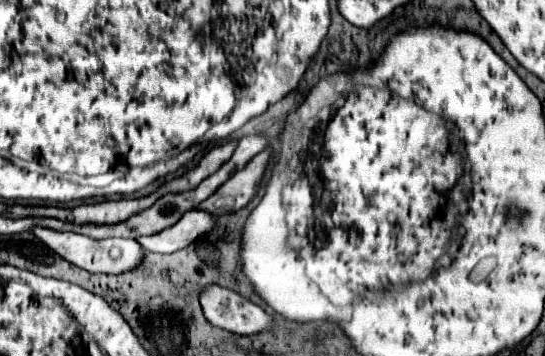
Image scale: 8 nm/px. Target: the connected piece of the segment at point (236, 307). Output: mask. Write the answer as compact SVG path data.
M207 285L201 291L199 301L207 321L231 333L251 335L271 325L271 317L259 305L243 299L239 293L231 289Z

